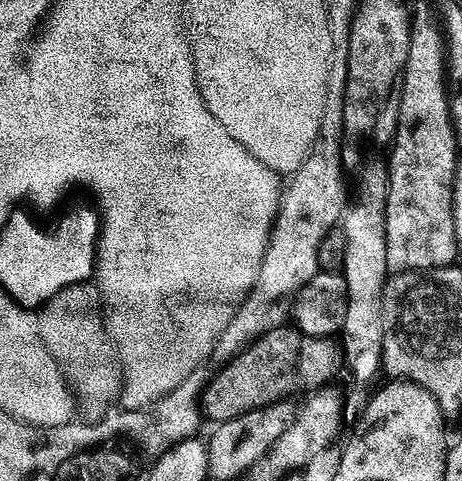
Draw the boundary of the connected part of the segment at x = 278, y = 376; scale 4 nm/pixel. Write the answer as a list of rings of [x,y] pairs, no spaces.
[[[296,327],[270,329],[265,335],[251,342],[247,348],[236,353],[227,364],[216,370],[214,377],[204,386],[201,394],[201,413],[211,423],[228,421],[230,417],[245,415],[250,409],[260,409],[277,401],[294,398],[294,393],[310,394],[316,389],[324,388],[335,377],[335,371],[341,365],[341,349],[335,345],[330,336],[311,337]]]

